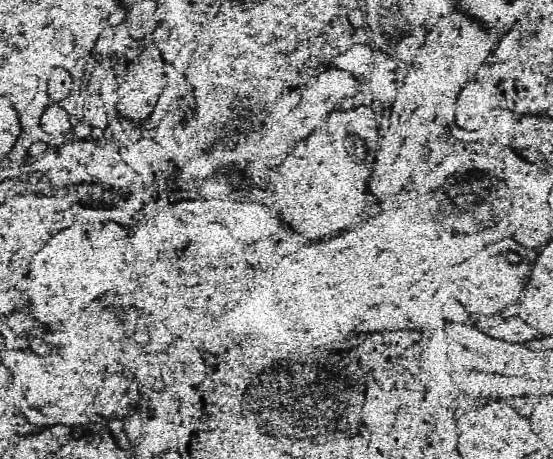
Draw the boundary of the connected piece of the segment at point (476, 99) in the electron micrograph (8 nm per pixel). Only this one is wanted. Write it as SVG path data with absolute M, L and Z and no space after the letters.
M468 83L456 101L456 125L474 133L482 127L490 111L492 111L490 93L478 83Z

